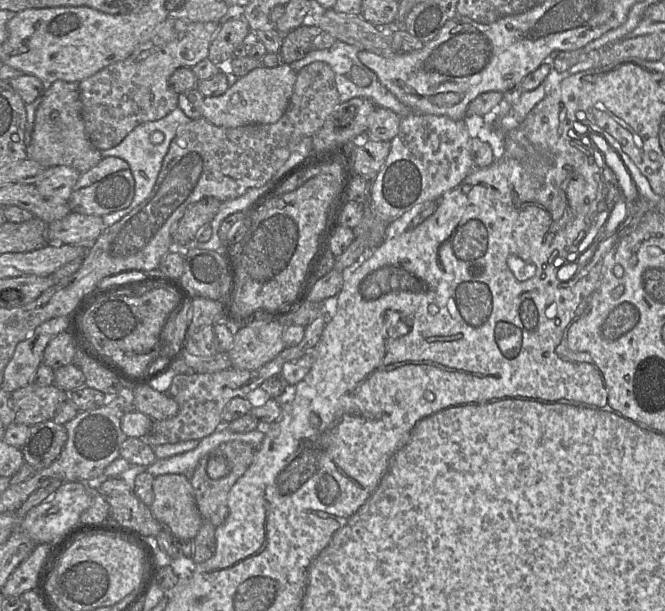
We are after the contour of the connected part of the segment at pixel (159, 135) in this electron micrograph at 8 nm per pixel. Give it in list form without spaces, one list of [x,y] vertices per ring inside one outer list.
[[[176,107],[159,120],[139,124],[117,146],[101,151],[102,158],[118,157],[125,160],[130,166],[135,182],[135,193],[131,204],[124,209],[101,216],[105,227],[109,227],[121,220],[150,195],[161,170],[163,159],[169,150],[177,129],[190,120],[182,109]]]

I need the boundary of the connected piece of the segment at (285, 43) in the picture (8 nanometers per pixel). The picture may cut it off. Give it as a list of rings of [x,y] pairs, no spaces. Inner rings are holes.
[[[302,25],[282,36],[280,57],[282,63],[290,65],[304,58],[311,50],[322,30],[313,25]]]

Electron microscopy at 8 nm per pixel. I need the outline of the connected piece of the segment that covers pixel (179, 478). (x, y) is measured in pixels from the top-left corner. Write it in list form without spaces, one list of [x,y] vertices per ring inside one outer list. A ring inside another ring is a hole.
[[[163,474],[154,477],[153,502],[149,508],[164,528],[175,538],[183,540],[193,540],[203,521],[197,508],[193,487],[189,479],[182,474]]]

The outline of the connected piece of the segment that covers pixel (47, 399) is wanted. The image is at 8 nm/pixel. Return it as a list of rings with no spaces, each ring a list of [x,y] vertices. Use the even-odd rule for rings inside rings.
[[[30,383],[11,393],[11,408],[15,414],[15,422],[29,427],[52,420],[66,401],[68,393],[55,384],[38,386]]]

